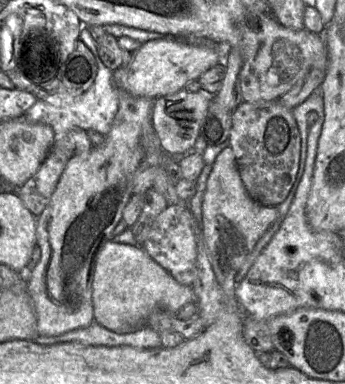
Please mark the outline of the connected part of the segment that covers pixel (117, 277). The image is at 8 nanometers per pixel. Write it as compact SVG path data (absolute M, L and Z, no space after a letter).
M108 241L100 251L93 280L93 310L94 320L103 327L119 334L131 333L146 327L147 319L156 309L177 313L182 306L191 302L196 303L193 287L177 282L141 246Z

